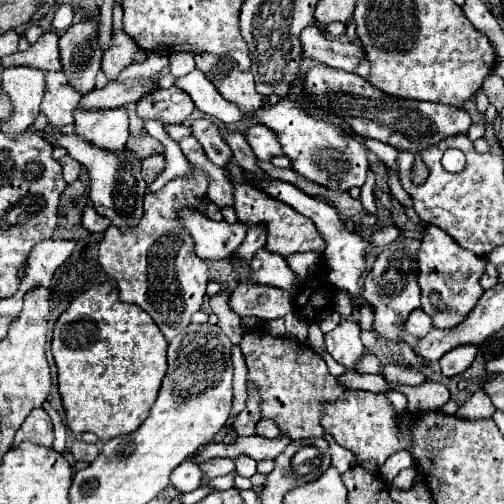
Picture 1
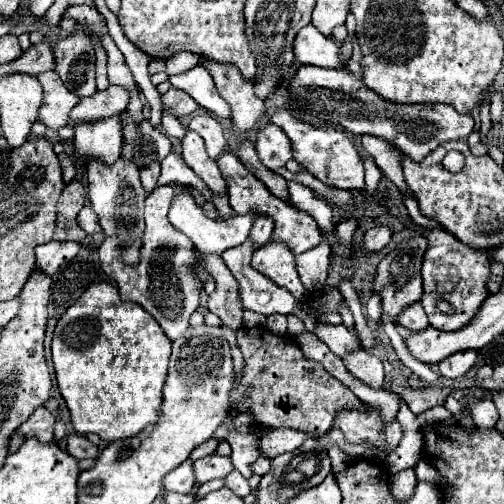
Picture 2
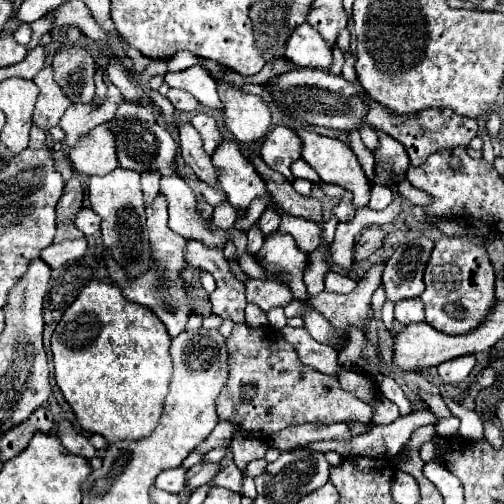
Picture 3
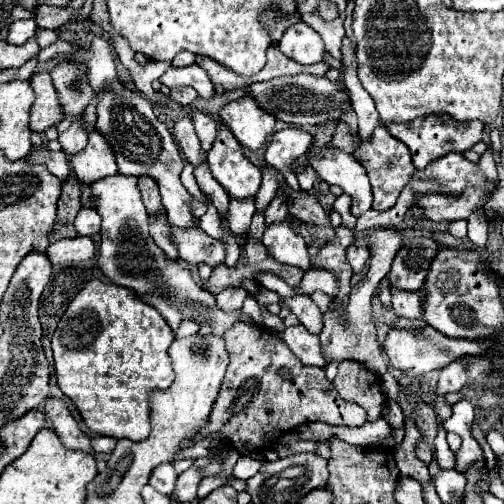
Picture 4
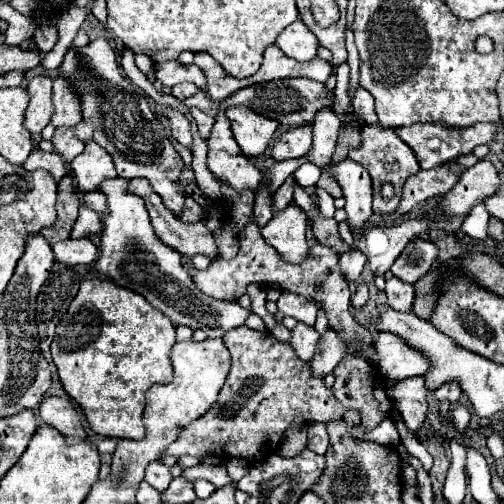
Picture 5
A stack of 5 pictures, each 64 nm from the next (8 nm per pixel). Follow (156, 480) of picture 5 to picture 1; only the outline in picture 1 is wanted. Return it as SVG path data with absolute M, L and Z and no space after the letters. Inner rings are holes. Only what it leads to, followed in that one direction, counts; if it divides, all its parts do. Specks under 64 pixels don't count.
M190 458L180 464L180 468L176 468L170 476L170 486L176 488L178 492L192 492L202 484L202 476L200 476L200 468L198 464L194 464Z

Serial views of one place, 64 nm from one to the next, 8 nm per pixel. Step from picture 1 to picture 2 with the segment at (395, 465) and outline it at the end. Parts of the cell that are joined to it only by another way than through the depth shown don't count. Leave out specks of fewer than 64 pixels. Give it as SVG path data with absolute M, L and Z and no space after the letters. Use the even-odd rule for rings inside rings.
M396 394L400 400L400 410L398 410L398 422L404 428L404 438L400 442L400 446L386 458L386 466L390 470L390 474L396 474L404 468L412 468L416 466L416 462L420 460L420 450L424 446L424 440L420 436L420 428L416 424L416 416L410 412L406 400Z

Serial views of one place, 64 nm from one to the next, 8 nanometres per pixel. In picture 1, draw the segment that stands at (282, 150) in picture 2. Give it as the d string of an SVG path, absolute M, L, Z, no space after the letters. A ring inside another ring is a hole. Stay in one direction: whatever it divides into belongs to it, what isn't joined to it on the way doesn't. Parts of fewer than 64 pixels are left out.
M256 124L248 130L246 140L250 142L254 154L258 156L258 160L262 162L270 162L272 156L282 156L282 146L278 140L278 134L270 128L266 128L264 124Z

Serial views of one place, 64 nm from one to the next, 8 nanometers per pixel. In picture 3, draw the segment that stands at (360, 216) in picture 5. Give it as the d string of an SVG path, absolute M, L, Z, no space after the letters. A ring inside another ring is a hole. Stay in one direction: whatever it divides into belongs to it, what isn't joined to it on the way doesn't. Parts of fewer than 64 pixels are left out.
M296 130L298 136L302 136L302 160L306 160L322 178L322 182L326 184L338 184L344 190L354 194L354 206L356 208L364 208L368 206L370 200L370 182L362 170L362 166L358 164L354 152L350 150L348 142L340 140L340 138L328 138L328 136L320 136L316 132L308 132L308 130Z

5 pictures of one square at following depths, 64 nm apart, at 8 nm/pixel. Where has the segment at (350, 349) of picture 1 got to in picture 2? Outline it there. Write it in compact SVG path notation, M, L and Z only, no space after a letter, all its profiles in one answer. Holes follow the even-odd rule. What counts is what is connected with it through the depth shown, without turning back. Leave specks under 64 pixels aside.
M316 322L314 326L314 334L318 340L322 340L332 352L336 352L336 356L344 356L344 352L348 350L354 350L358 348L358 340L356 340L356 332L344 328L342 324L340 326L334 326L334 324L328 324L328 322Z

